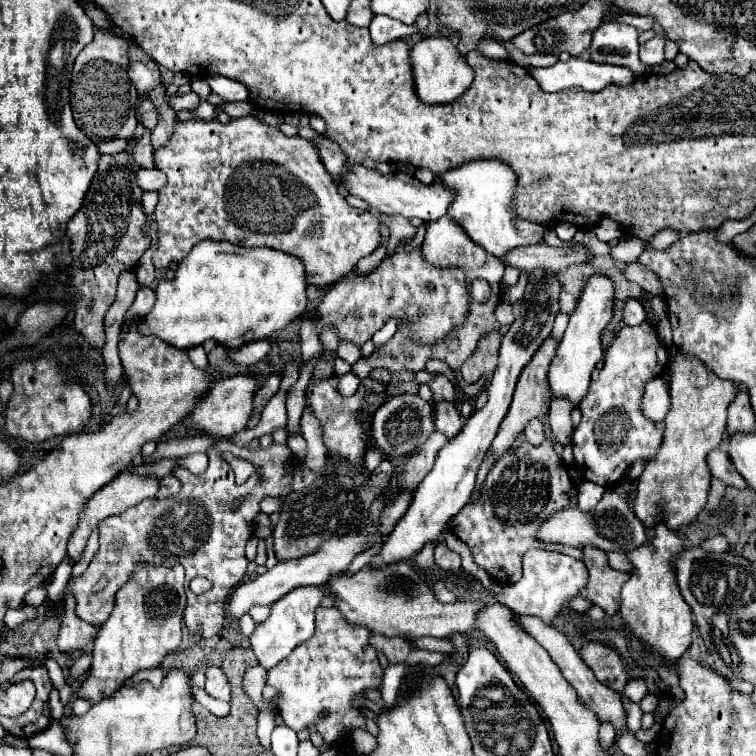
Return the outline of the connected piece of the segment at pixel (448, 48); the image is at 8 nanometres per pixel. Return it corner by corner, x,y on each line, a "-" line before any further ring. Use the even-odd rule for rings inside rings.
444,36
422,38
412,46
412,72
416,94
426,104
452,104
456,102
472,84
474,72
468,62
458,54
456,46

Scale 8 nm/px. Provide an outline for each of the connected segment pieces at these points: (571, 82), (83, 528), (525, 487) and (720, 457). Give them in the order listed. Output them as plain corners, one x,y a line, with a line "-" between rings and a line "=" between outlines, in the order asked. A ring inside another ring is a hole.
572,56
566,62
556,62
550,68
528,68
528,72
548,92
572,86
578,86
586,92
600,92
610,84
628,86
637,78
629,68
596,64
578,56
=
122,472
120,476
116,476
112,482
108,482
104,488
100,488
100,492
96,492
96,496
92,496
86,506
84,506
84,512
80,514
80,524
78,524
78,530
72,534
70,542
68,542
68,556
78,562
84,554
84,548
86,548
86,540
90,536
90,532
108,516
116,516
132,506
136,506
138,502
142,500
148,500
148,498
156,498
156,492
160,490
160,480
154,478
154,476
140,476
140,474
134,474
134,472
=
544,440
540,446
532,446
522,442
518,448
508,450
500,462
494,464
490,470
490,488
484,482
480,496
476,502
468,502
462,512
458,512
450,522
450,530
470,548
474,562
484,568
492,578
496,578
498,584
514,584
522,576
522,556
530,548
541,548
544,550
558,550
562,554
574,556
582,560
582,550
580,548
564,548
564,544
540,544
536,540
536,528
540,528
542,520
548,520
552,512
558,512
560,508
570,508
577,504
577,486
572,484
570,474
564,466
564,462
558,458
554,452
552,440
=
712,450
708,454
708,466
712,476
720,478
726,486
734,486
738,490
746,490
748,484
744,482
744,478
736,472
736,468
732,468
732,460
724,450

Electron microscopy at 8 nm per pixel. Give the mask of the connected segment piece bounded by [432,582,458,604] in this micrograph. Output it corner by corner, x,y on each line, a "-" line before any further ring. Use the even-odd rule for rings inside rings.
436,582
434,584
434,596
440,600
440,602
456,602
458,600
458,596
456,596
456,592
452,592
452,590
448,590
446,586
444,586
444,582

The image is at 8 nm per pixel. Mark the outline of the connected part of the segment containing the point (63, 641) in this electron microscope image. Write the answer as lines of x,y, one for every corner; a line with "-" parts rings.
64,608
64,618
62,618
62,628
58,632
58,648
60,652
70,652
70,650
84,650
92,638
96,636
96,626
86,624
74,614
74,608

